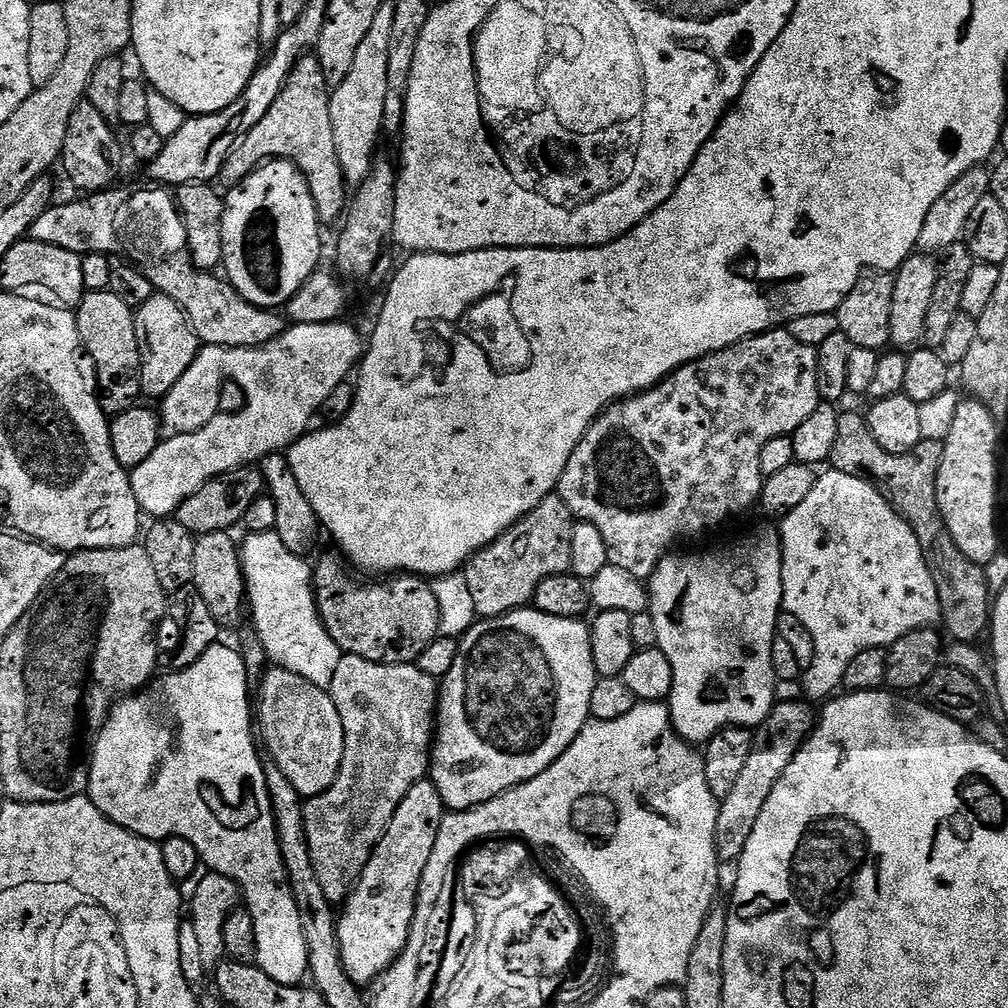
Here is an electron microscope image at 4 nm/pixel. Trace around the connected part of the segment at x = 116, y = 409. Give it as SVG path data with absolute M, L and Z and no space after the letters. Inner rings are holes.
M110 290L85 291L82 302L75 305L80 343L94 358L100 405L109 417L137 407L140 390L140 343L136 329L136 313L118 294Z

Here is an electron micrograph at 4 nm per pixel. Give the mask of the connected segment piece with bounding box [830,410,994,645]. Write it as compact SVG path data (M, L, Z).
M840 412L838 418L838 435L834 441L834 450L830 461L831 467L842 474L850 474L854 478L867 480L873 488L886 498L888 505L902 517L910 526L914 534L917 535L918 543L925 555L926 566L929 567L930 574L933 575L934 584L937 587L938 602L941 603L942 626L948 630L953 641L958 643L968 643L975 645L980 635L989 631L992 622L992 605L994 603L994 593L988 586L988 573L981 565L970 562L962 550L950 538L947 526L938 506L938 466L942 466L942 454L944 453L943 443L938 441L920 440L914 450L906 454L890 454L890 450L882 450L878 446L878 441L874 439L874 434L870 434L870 426L863 415L856 412Z

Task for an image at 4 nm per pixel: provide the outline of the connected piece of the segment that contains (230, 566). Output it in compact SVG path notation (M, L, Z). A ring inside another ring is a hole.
M231 531L215 532L199 537L194 548L194 576L192 584L202 594L210 614L220 623L221 629L236 628L246 616L246 581L244 561L238 540Z

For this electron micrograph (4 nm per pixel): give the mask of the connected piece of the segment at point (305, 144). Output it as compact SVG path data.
M315 54L304 55L294 66L274 106L266 110L266 118L262 118L262 122L258 122L250 134L242 137L228 155L219 179L225 180L228 186L241 184L269 160L288 160L298 165L308 179L321 225L328 226L339 216L341 219L350 204L350 188L344 179L344 171L338 160L338 146L334 142L334 126L330 122L331 101L330 85L326 82L326 74L322 74L322 62L318 62Z

